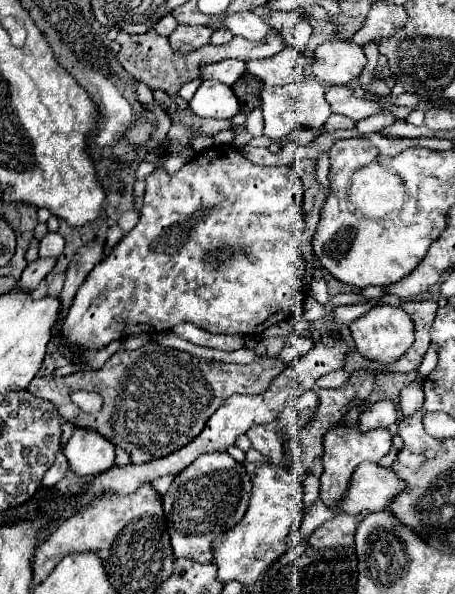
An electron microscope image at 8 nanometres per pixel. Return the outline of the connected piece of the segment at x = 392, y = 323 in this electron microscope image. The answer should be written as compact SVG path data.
M374 305L368 313L350 323L350 333L356 343L356 351L376 363L396 363L414 343L414 323L410 315L402 307L394 305Z

